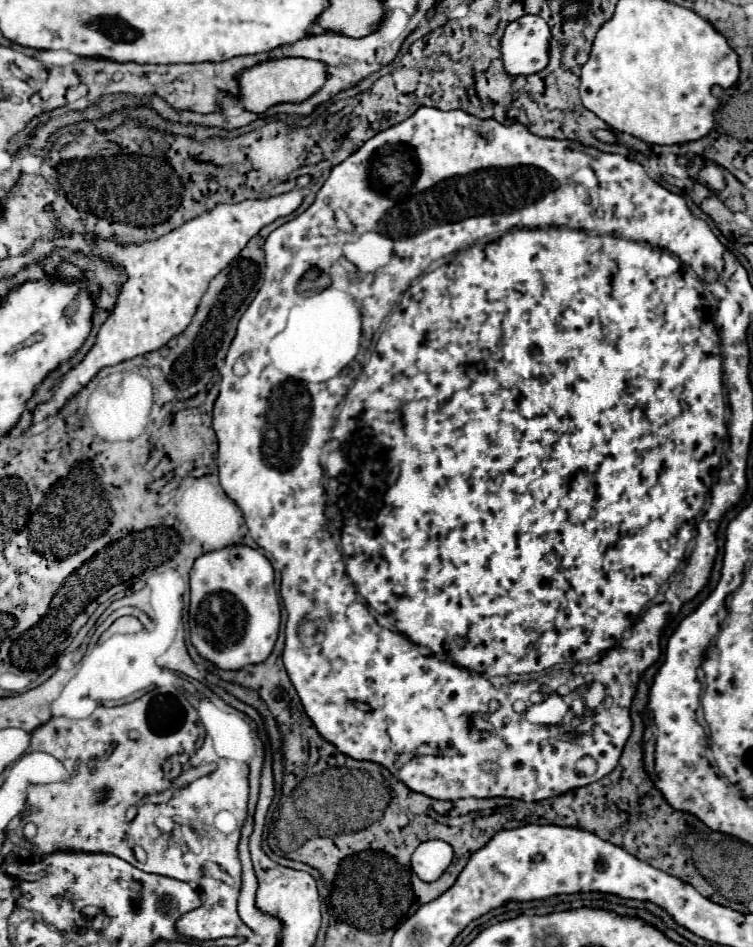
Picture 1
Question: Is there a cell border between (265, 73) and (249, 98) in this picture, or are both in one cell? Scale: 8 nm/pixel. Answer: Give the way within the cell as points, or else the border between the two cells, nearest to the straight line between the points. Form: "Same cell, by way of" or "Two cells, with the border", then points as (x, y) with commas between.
Same cell, by way of (264, 89)

